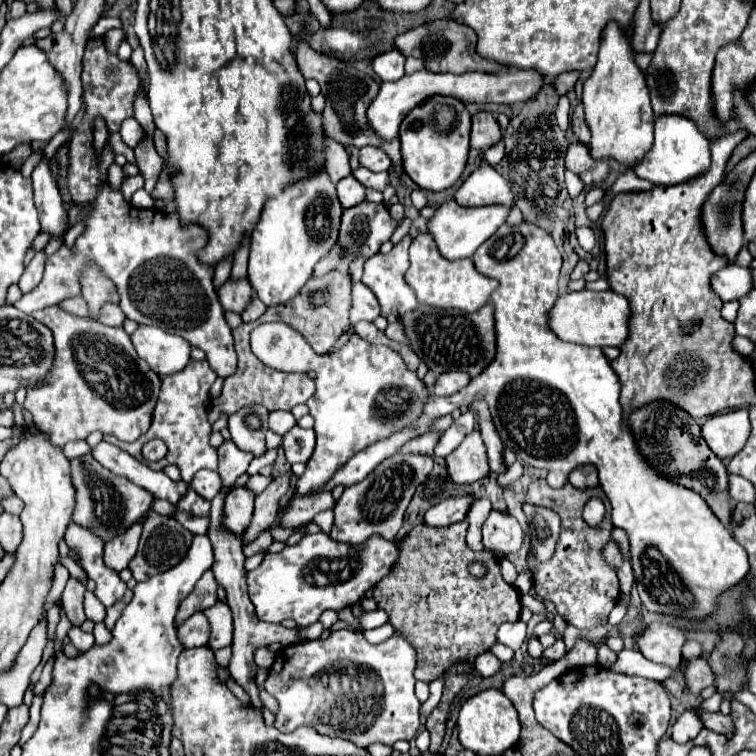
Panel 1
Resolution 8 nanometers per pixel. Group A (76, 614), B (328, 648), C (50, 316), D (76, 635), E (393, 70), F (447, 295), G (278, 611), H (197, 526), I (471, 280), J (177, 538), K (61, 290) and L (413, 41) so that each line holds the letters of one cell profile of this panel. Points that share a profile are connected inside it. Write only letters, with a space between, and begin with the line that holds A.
A
B
C
D
E
F I
G
H
J
K
L

